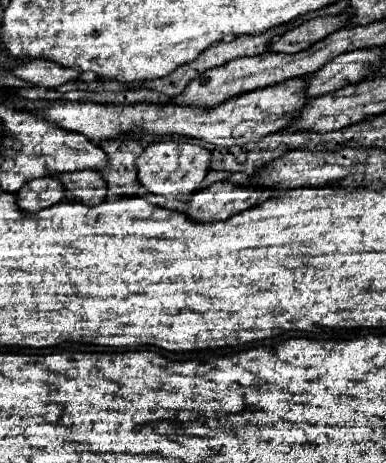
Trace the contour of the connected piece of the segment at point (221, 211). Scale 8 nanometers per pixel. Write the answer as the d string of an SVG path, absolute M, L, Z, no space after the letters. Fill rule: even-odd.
M221 182L195 192L191 196L189 208L187 208L187 216L191 216L197 222L227 220L233 214L237 214L237 196L223 198L221 196Z

